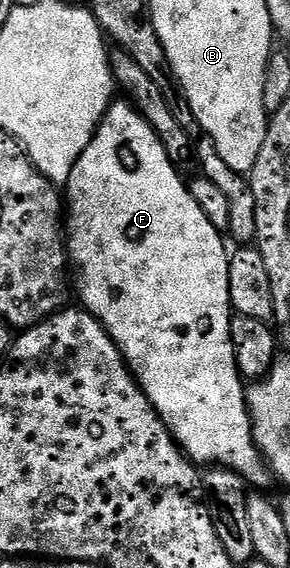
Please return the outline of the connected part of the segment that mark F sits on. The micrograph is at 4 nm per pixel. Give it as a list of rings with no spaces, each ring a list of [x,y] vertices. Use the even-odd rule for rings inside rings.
[[[122,101],[112,102],[111,106],[107,109],[107,114],[104,115],[103,120],[99,122],[99,128],[95,130],[95,136],[89,141],[89,145],[85,149],[85,153],[81,153],[81,157],[77,161],[77,165],[73,165],[73,173],[69,177],[69,181],[65,185],[65,246],[67,249],[67,258],[69,260],[70,270],[75,270],[75,279],[73,275],[73,283],[79,286],[79,299],[85,310],[92,315],[95,319],[99,320],[104,327],[107,328],[109,337],[114,343],[119,346],[119,352],[123,354],[123,358],[127,361],[127,366],[131,368],[131,374],[135,376],[135,380],[139,382],[139,387],[149,397],[149,401],[155,406],[155,411],[163,418],[163,423],[171,430],[171,435],[175,438],[176,443],[183,448],[188,459],[196,465],[218,465],[220,467],[229,467],[232,471],[239,474],[244,481],[246,481],[252,488],[263,489],[267,482],[272,482],[273,475],[269,470],[264,458],[259,453],[259,447],[255,443],[255,435],[251,432],[251,412],[247,410],[247,397],[245,394],[245,380],[239,374],[239,366],[235,360],[233,353],[233,341],[231,340],[231,298],[229,297],[229,247],[223,244],[224,236],[216,229],[215,226],[209,221],[209,217],[205,217],[205,213],[201,213],[201,205],[197,205],[197,201],[193,201],[191,196],[190,186],[178,175],[176,164],[171,163],[166,151],[163,148],[161,140],[158,139],[157,133],[153,128],[148,125],[146,120],[136,111],[135,107],[130,102]]]

